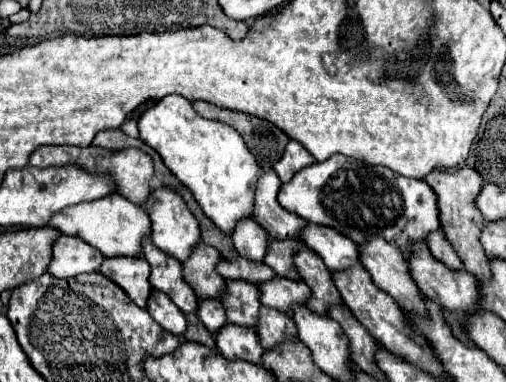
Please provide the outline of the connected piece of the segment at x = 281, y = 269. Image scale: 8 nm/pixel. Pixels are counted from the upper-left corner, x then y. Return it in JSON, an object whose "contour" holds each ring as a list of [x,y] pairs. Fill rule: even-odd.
{"contour":[[[272,240],[268,244],[268,254],[264,258],[264,264],[268,264],[278,276],[288,276],[292,280],[300,280],[298,268],[294,266],[296,246],[298,246],[298,242],[276,242],[276,240]]]}

